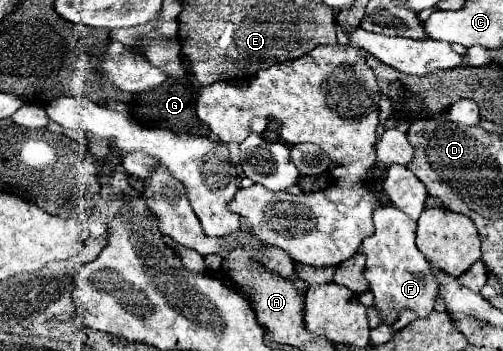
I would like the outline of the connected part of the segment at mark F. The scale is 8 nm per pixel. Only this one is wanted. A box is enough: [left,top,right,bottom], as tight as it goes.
[361,205,439,319]

